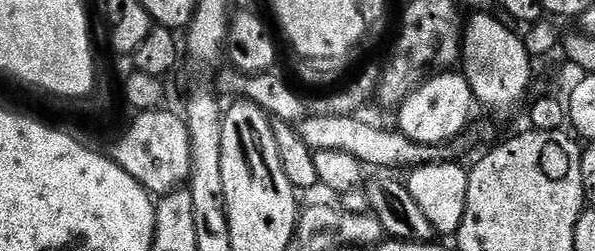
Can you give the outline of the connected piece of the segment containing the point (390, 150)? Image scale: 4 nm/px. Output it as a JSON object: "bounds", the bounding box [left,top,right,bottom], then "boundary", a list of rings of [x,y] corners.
{"bounds":[298,114,445,169],"boundary":[[[313,114],[311,117],[305,117],[300,120],[298,124],[298,130],[300,132],[300,136],[302,137],[302,141],[306,141],[306,145],[310,145],[310,149],[312,151],[318,152],[318,151],[321,151],[322,149],[338,149],[342,153],[350,153],[352,157],[358,157],[358,161],[362,164],[367,165],[369,168],[372,168],[372,167],[404,167],[403,169],[411,169],[413,167],[421,167],[422,165],[426,165],[427,163],[438,163],[438,162],[441,162],[441,160],[445,158],[445,155],[444,155],[445,148],[443,146],[431,147],[430,145],[422,145],[421,143],[415,143],[414,141],[410,141],[410,137],[406,137],[405,135],[403,135],[399,131],[399,129],[392,129],[392,131],[383,131],[382,128],[375,127],[374,124],[367,123],[366,120],[360,119],[360,118],[364,118],[364,117],[357,117],[356,115],[347,115],[346,117],[330,117],[329,115]]]}

